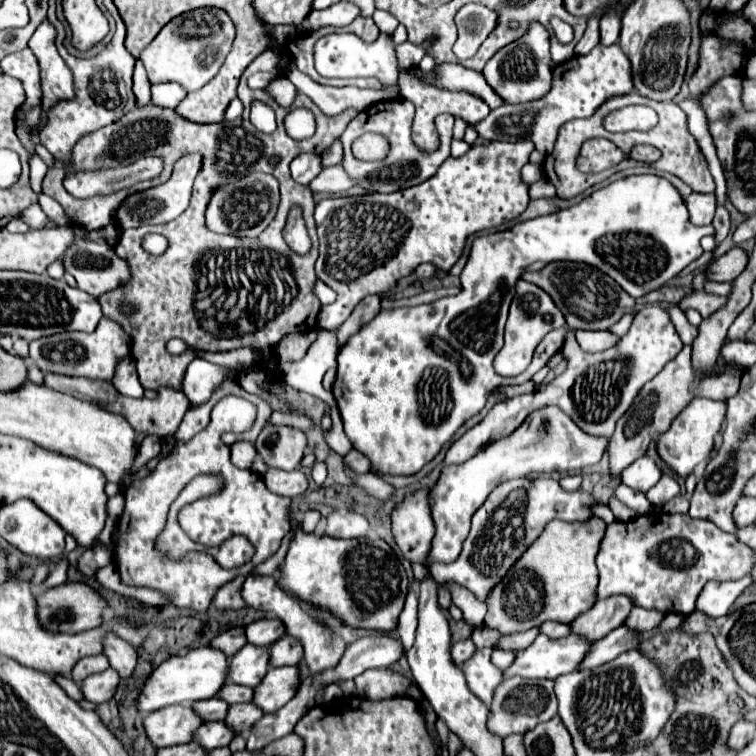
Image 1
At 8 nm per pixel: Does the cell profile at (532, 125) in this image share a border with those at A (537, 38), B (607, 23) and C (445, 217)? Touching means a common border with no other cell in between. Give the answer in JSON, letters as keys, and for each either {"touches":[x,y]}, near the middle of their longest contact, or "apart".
{"A":{"touches":[538,98]},"B":{"touches":[608,45]},"C":{"touches":[510,141]}}

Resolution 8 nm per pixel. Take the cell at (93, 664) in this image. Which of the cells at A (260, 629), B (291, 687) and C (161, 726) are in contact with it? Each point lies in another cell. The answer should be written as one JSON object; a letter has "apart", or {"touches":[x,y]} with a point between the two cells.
{"A":"apart","B":"apart","C":"apart"}

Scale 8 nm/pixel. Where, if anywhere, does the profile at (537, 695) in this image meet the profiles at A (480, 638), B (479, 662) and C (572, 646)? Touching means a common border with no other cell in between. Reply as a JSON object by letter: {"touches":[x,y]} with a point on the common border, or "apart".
{"A":"apart","B":{"touches":[493,691]},"C":{"touches":[529,678]}}

